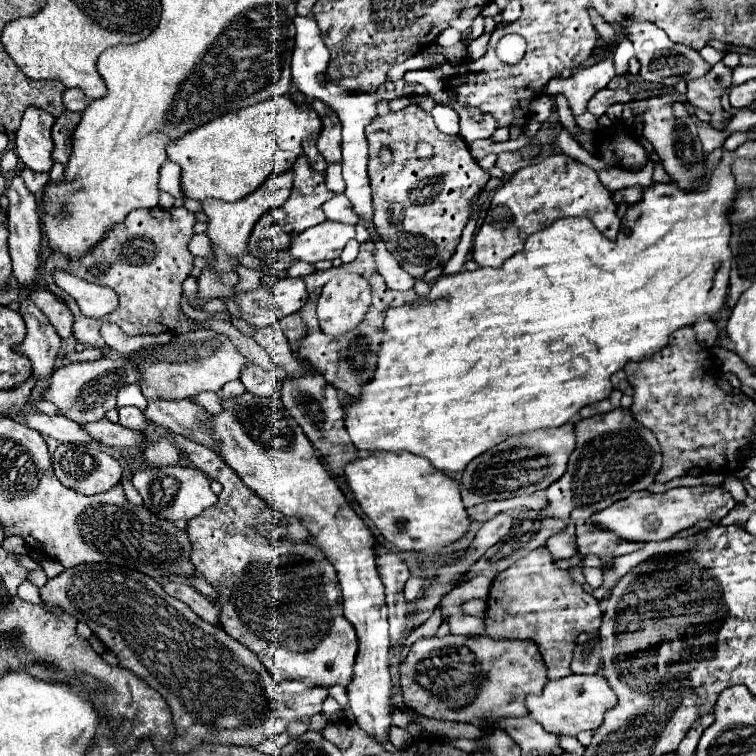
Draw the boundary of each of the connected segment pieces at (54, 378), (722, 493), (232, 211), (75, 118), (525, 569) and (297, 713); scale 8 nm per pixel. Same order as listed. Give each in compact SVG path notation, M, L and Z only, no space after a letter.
M102 358L96 362L76 362L52 372L46 390L42 392L42 398L56 404L62 416L78 424L88 424L94 420L102 420L108 410L116 408L118 388L122 384L130 384L136 380L138 380L138 368L134 368L134 362L130 358L124 360Z
M696 486L696 488L676 488L664 494L650 494L646 490L632 494L630 498L612 504L610 508L594 514L592 518L598 526L616 532L618 536L632 542L660 542L668 540L674 534L694 526L698 520L716 520L724 518L738 502L722 486Z
M278 170L276 174L270 174L266 182L262 182L250 196L242 198L242 200L236 200L236 202L224 202L224 200L202 200L202 210L204 214L208 216L208 230L206 234L210 236L212 240L212 250L214 250L214 258L210 258L208 262L214 266L210 270L202 270L202 276L198 278L198 286L200 286L200 292L198 292L198 300L196 300L196 308L198 302L202 298L228 298L232 296L234 288L222 284L222 274L224 272L230 272L234 270L234 266L238 264L236 258L246 254L246 244L248 244L248 236L254 228L254 224L258 222L258 218L276 208L276 206L282 206L288 196L290 196L290 190L292 190L292 170Z
M64 112L62 116L56 118L54 126L52 126L52 140L54 140L54 152L52 158L54 162L62 162L66 164L72 152L72 134L80 122L80 112Z
M536 548L526 558L514 562L508 570L500 572L492 582L488 594L488 610L484 616L486 634L490 638L534 642L542 654L548 678L551 680L571 674L570 664L578 636L581 633L599 632L602 622L598 600L586 594L582 586L572 580L568 570L560 570L554 562L556 558L550 554L548 548Z
M82 564L48 580L46 586L40 588L40 598L46 606L62 608L76 620L86 622L100 642L118 656L122 668L140 676L166 698L174 714L176 740L172 750L176 754L188 754L202 742L256 748L282 734L290 722L320 714L322 702L328 698L328 690L320 686L308 688L304 682L274 682L274 676L268 674L254 652L230 638L222 628L202 620L184 602L168 596L164 588L146 574L120 566Z

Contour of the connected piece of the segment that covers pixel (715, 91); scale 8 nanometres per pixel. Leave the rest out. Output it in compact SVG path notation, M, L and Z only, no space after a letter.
M718 62L706 76L688 82L686 102L690 106L704 108L712 114L722 112L720 98L730 86L732 86L732 68L728 68L724 62Z

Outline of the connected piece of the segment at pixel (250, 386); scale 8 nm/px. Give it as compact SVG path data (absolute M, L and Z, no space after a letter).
M252 362L244 366L240 380L242 380L242 384L246 386L248 392L258 394L258 396L270 396L278 388L278 380L274 380L264 368L260 368Z

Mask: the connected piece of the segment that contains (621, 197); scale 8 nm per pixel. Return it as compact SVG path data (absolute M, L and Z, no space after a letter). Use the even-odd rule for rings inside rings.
M634 186L634 188L624 188L624 190L618 190L614 192L614 198L616 202L626 202L626 204L636 204L642 196L642 188L640 186Z

